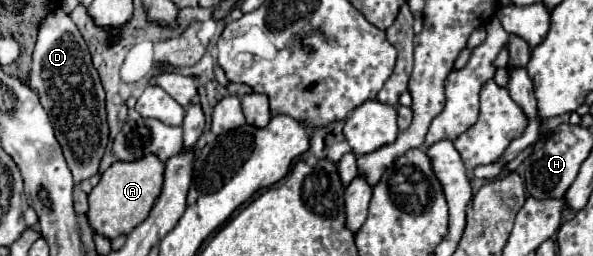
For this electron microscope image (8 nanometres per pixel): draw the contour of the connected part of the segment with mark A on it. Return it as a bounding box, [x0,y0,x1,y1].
[87,154,165,240]

